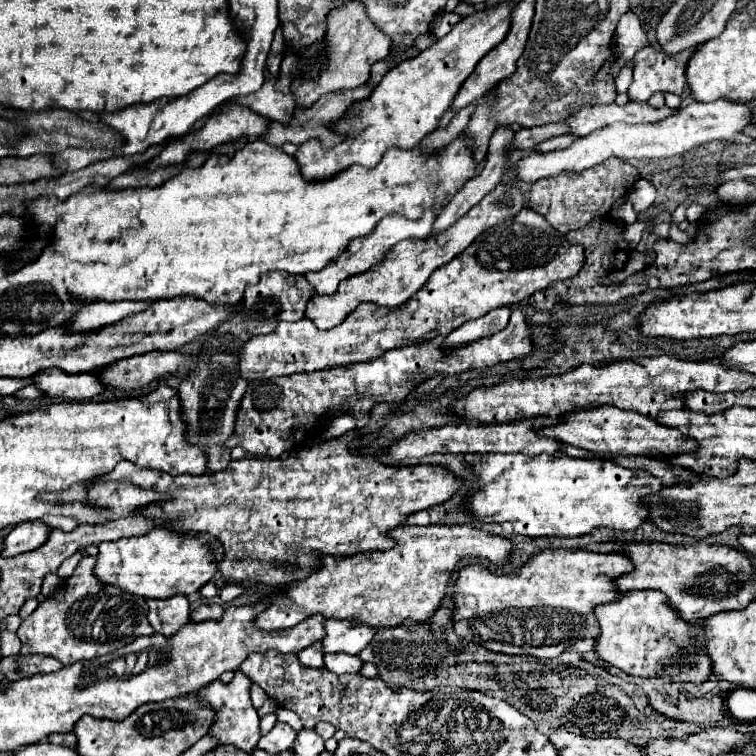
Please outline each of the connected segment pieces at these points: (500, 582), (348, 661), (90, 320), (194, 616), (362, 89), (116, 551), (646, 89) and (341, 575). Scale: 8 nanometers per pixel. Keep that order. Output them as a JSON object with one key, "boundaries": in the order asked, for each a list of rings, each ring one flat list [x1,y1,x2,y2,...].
{"boundaries":[[[543,550,535,556,531,556,515,574,495,574,491,572,489,568,485,568,483,564,469,564,469,566,463,566,457,570,457,580,455,580,455,592,453,592,453,628,457,632,459,638,465,638,465,640,473,640,477,636,477,642,481,646,485,646,487,650,493,650,493,652,503,652,503,654,529,654,529,656,535,656,535,658,541,658,541,660,547,660,547,658,555,658,559,656,561,652,565,652,573,642,575,638,593,638,597,636,599,628,597,628,597,622,595,622,595,616,593,616,593,608,597,604,605,604,605,602,613,602,617,598,617,590,615,590,615,584,613,580,621,574,627,574,631,572,633,566,629,562,627,556,623,554,597,554,597,552,587,552,587,550]],[[325,654,325,668,329,668,335,674,359,672,361,666,363,666,363,662,357,656,351,656,351,654,339,654,339,656]],[[95,302,85,308,81,308,67,324,75,330,95,330,105,324,119,322,131,314,137,314,145,310,149,302,119,302,119,304,107,304,107,302]],[[199,604,191,612,191,620,203,622,203,620,219,620,223,616,223,606,219,604]],[[359,86,359,88,353,88,353,90,341,90,341,92,331,92,331,94,327,94,327,96,321,96,311,108,299,108,299,110,295,112,295,118,291,120,291,124,283,126,283,124,279,124,279,122,271,122,269,132,263,136,263,140,267,140,267,142,273,144,273,146,281,146,281,144,285,144,285,142,303,144,303,142,307,142,307,140,311,140,311,138,317,138,317,140,321,140,323,148,331,148,333,144,339,142,339,136,333,134,331,130,327,130,327,126,329,126,331,122,339,120,339,118,343,116,343,112,345,112,353,102,363,100,363,98,367,98,369,94,371,94,371,90,369,90,367,86]],[[155,528,131,540,99,544,95,578,103,584,115,584,143,598,169,598,175,594,193,594,215,576,215,562,223,556,219,542,207,534,171,534]],[[645,46,635,54,637,70,633,68,633,82,629,86,629,100,647,102,657,92,675,92,683,94,685,80,685,64,689,60,689,52,681,52,675,58,667,58,655,46]],[[399,526,393,528,389,536,395,540,395,546,391,550,361,552,347,558,319,556,319,566,305,578,305,582,291,582,279,588,267,588,265,596,261,596,267,608,259,614,259,618,253,620,253,624,261,630,279,630,291,628,313,614,323,614,325,618,337,620,355,620,357,624,371,624,371,628,401,626,407,618,423,622,429,616,433,616,441,598,445,596,449,588,449,574,455,570,459,558,477,556,489,558,491,562,501,562,511,552,511,544,507,538,471,526]]]}

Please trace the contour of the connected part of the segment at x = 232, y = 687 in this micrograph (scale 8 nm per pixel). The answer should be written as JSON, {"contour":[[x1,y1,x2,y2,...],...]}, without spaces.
{"contour":[[235,672,235,678,229,684,221,680,213,680,211,684,207,684,207,688,199,688,199,692,195,692,195,696,199,696,199,704,215,710,215,722,209,730,209,736,217,738,221,744,233,744,245,752,251,752,251,748,257,746,257,740,261,738,259,716,251,704,249,688,251,688,251,680,247,680,245,674]]}

